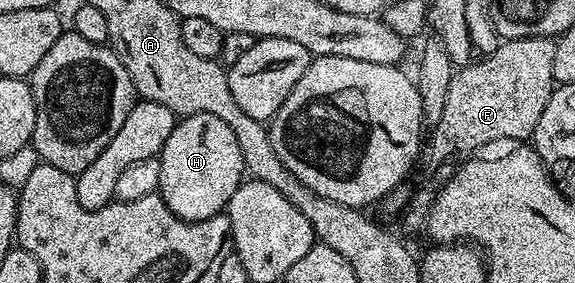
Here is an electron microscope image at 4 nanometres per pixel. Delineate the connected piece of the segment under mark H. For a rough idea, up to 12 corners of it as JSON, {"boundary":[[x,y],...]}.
{"boundary":[[214,114],[177,122],[158,194],[180,220],[221,215],[246,176]]}

